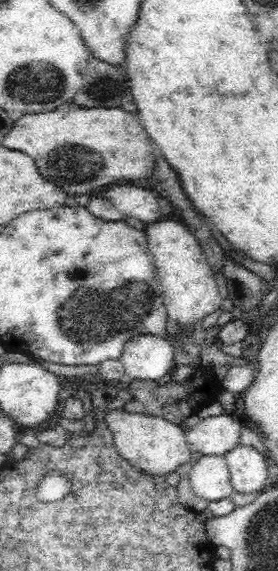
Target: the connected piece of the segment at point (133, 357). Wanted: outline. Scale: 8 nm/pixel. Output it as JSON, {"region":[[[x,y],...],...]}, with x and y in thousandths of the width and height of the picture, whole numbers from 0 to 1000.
{"region":[[[550,587],[489,590],[450,606],[432,627],[453,653],[500,667],[590,667],[622,644],[619,602]]]}

